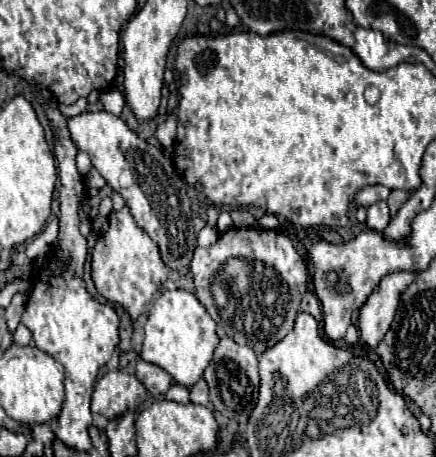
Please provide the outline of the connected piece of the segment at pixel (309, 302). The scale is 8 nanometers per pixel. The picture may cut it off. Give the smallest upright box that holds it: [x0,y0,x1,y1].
[302,293,322,319]

